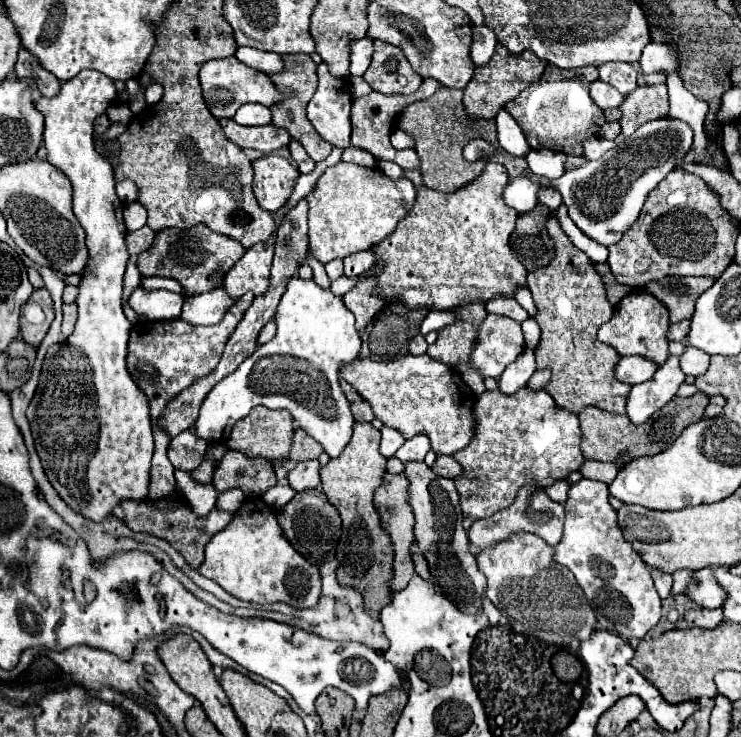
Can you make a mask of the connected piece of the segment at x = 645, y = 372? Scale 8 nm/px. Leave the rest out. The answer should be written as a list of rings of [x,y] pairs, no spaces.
[[[622,357],[620,363],[616,365],[616,377],[618,381],[636,385],[636,383],[644,383],[648,379],[654,377],[658,365],[646,357]]]

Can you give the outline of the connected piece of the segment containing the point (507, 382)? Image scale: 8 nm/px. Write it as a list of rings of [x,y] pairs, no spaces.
[[[524,349],[520,353],[520,357],[516,361],[512,361],[504,373],[498,379],[500,391],[506,395],[516,393],[520,387],[524,387],[528,383],[528,379],[532,377],[532,373],[536,371],[536,363],[534,363],[534,351],[532,349]]]

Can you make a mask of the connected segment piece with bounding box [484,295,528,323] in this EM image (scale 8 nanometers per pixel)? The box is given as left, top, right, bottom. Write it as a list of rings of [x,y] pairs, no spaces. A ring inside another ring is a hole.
[[[500,295],[500,297],[494,297],[494,299],[486,301],[484,307],[486,307],[488,313],[506,315],[506,317],[512,317],[514,321],[518,321],[518,323],[522,323],[522,321],[528,317],[528,313],[516,303],[514,297],[504,297],[504,295]]]

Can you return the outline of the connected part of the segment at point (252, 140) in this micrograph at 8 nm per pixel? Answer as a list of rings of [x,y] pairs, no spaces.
[[[222,119],[220,125],[224,129],[224,135],[242,149],[250,147],[250,149],[268,153],[268,151],[276,151],[292,141],[292,137],[286,129],[278,129],[272,123],[268,123],[266,127],[240,127],[232,119]]]

